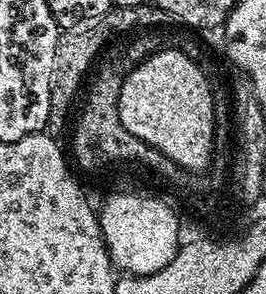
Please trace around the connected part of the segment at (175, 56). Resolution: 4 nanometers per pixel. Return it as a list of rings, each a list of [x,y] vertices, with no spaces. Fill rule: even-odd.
[[[162,48],[137,63],[120,82],[121,124],[154,150],[176,162],[184,171],[206,171],[214,148],[214,100],[208,71],[190,59],[182,49]]]

